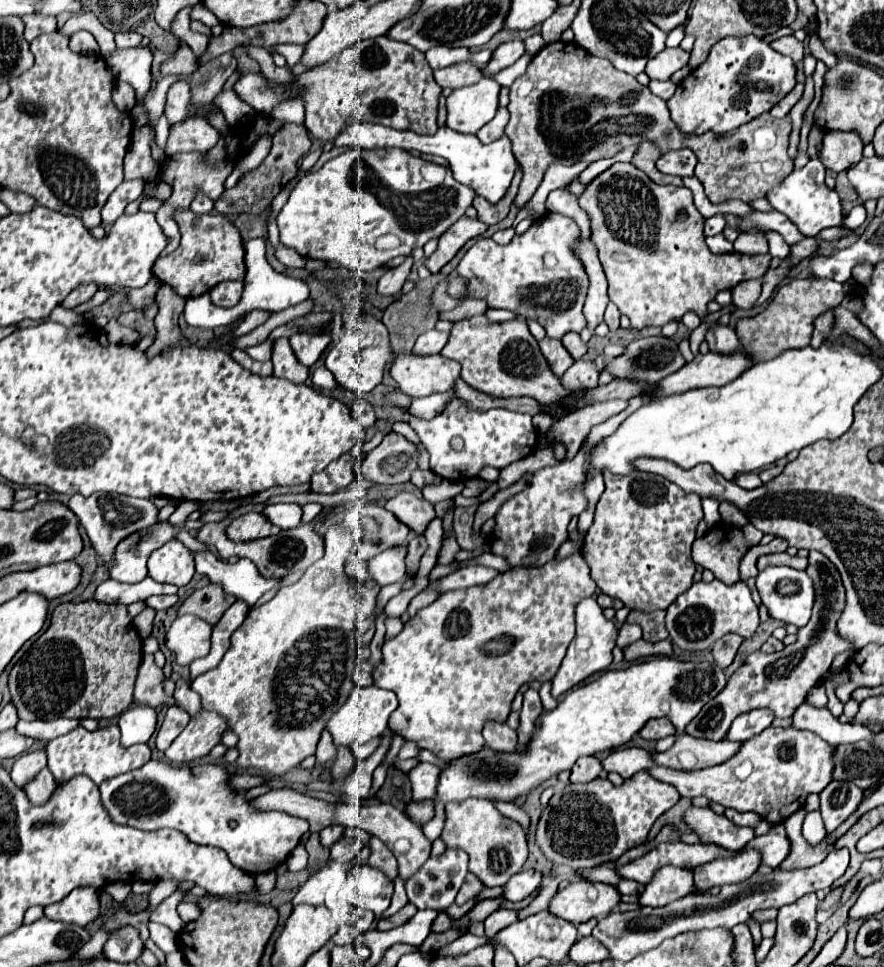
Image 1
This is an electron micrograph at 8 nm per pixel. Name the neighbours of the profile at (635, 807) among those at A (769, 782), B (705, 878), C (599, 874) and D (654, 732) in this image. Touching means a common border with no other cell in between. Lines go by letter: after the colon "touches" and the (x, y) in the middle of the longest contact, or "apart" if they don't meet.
A: touches (656, 778)
B: apart
C: touches (592, 867)
D: apart

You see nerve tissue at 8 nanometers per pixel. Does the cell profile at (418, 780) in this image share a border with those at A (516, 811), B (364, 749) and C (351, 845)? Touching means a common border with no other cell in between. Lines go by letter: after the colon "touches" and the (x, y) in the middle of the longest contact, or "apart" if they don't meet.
A: apart
B: apart
C: apart

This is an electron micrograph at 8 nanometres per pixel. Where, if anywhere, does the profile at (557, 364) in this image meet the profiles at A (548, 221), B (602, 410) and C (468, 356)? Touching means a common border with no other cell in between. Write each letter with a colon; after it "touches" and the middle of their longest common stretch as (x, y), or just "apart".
A: touches (553, 337)
B: apart
C: touches (547, 361)

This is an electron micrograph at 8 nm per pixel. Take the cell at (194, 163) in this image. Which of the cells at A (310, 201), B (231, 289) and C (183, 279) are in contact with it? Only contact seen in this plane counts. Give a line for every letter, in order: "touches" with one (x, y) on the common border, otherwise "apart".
A: apart
B: apart
C: touches (178, 229)

